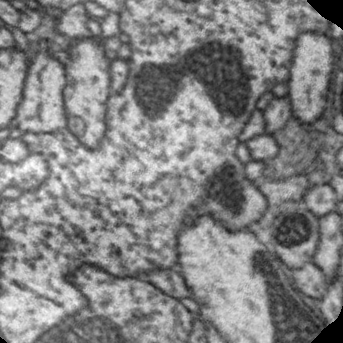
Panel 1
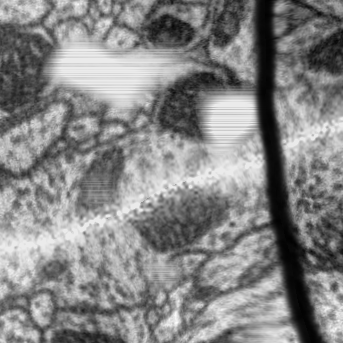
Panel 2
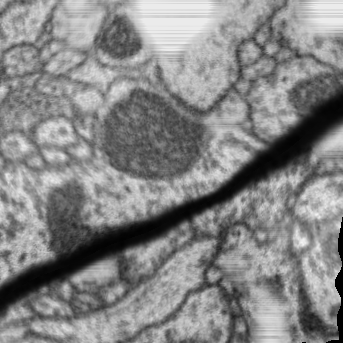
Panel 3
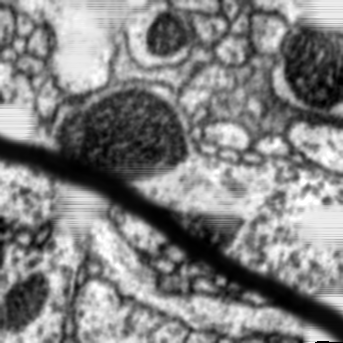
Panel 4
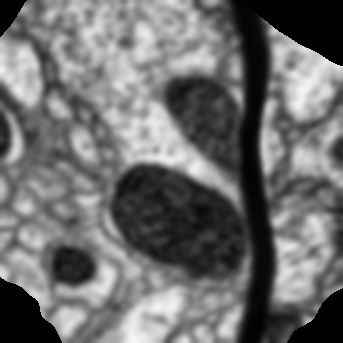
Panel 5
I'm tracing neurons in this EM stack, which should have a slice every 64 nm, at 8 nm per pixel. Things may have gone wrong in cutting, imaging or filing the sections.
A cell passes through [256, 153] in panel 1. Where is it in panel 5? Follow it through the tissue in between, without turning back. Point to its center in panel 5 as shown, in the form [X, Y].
[85, 147]

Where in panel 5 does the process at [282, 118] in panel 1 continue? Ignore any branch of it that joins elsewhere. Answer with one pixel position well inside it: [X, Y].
[59, 107]

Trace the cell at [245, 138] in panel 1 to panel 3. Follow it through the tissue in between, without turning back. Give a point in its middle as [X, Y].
[51, 156]

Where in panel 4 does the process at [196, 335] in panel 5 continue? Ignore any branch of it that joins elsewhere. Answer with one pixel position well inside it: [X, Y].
[28, 65]

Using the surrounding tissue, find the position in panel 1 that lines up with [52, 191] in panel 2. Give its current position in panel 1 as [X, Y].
[265, 45]

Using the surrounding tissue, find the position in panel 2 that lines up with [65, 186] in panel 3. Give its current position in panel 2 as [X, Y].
[104, 159]

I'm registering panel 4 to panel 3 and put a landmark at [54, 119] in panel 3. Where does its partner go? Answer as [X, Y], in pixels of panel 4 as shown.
[219, 119]

